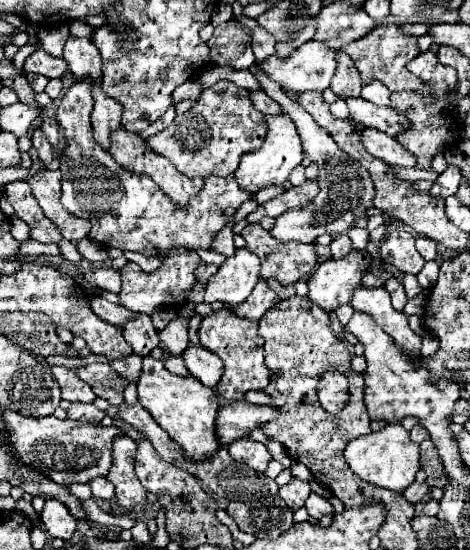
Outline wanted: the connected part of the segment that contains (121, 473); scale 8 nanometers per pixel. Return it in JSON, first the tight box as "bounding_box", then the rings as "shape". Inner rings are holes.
{"bounding_box":[106,435,148,509],"shape":[[[124,435],[112,441],[112,467],[106,479],[116,489],[116,501],[124,509],[134,509],[138,503],[146,503],[148,491],[142,487],[134,473],[136,443]]]}

